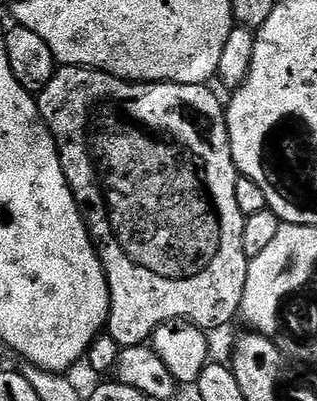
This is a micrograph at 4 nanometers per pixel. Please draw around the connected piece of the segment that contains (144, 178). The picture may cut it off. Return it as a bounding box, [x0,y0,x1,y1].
[38,65,250,347]

